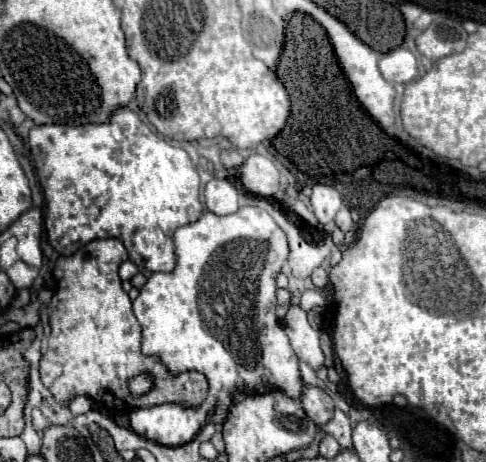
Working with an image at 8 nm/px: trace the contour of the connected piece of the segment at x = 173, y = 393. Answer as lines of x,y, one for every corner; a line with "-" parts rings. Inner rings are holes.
116,238
96,240
88,242
80,250
76,250
72,256
58,258
54,266
54,278
58,282
58,290
48,302
48,316
50,316
50,340
48,340
48,352
42,356
40,362
40,376
44,386
54,394
54,398
60,404
66,404
76,394
86,394
98,402
104,402
106,406
116,408
144,408
154,406
162,402
182,402
188,406
198,406
206,398
208,382
204,374
200,372
184,372
178,376
172,376
158,360
144,358
140,350
140,324
132,312
132,302
128,294
120,286
118,266
128,260
128,254
124,250
124,244
-
136,374
150,374
152,376
152,388
142,396
132,396
128,390
128,380
136,378

